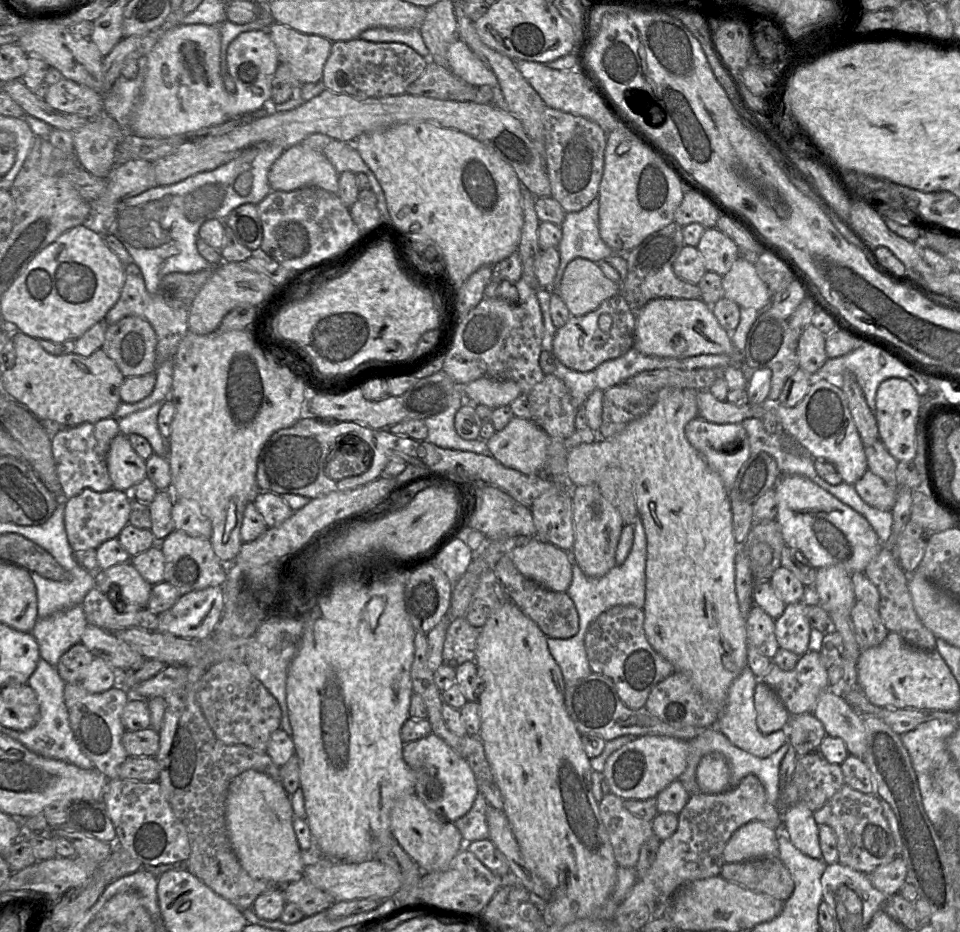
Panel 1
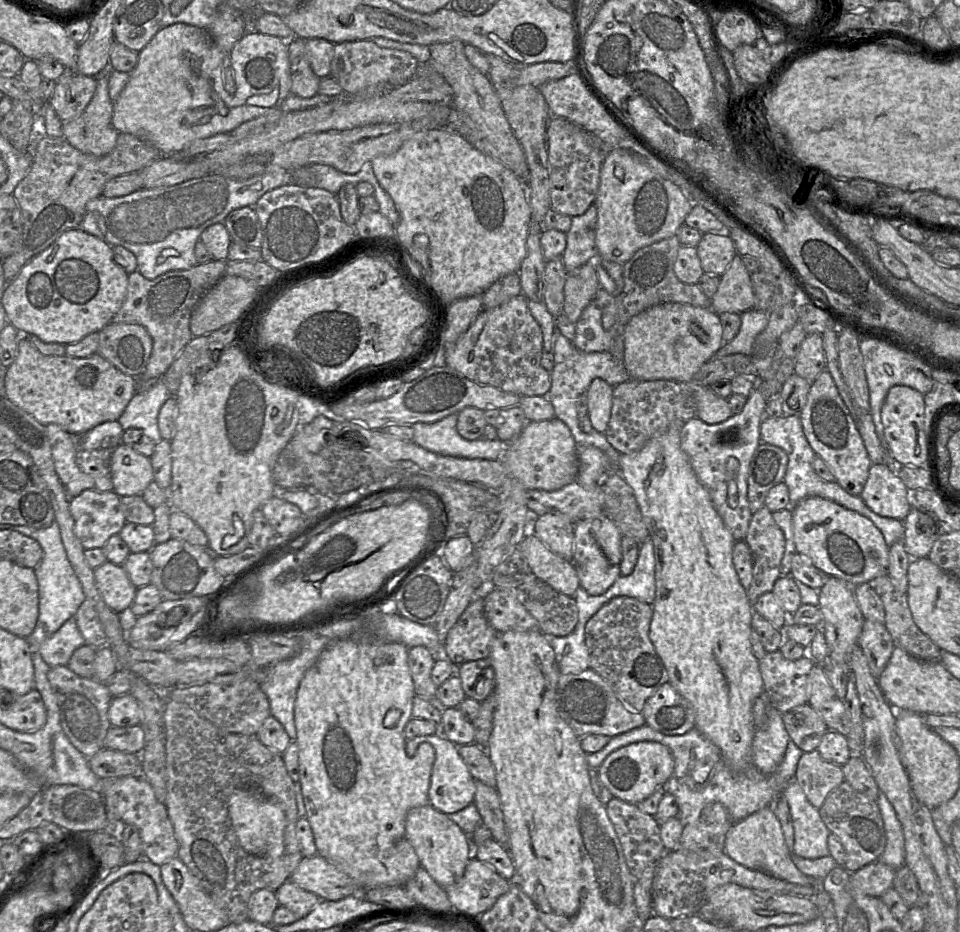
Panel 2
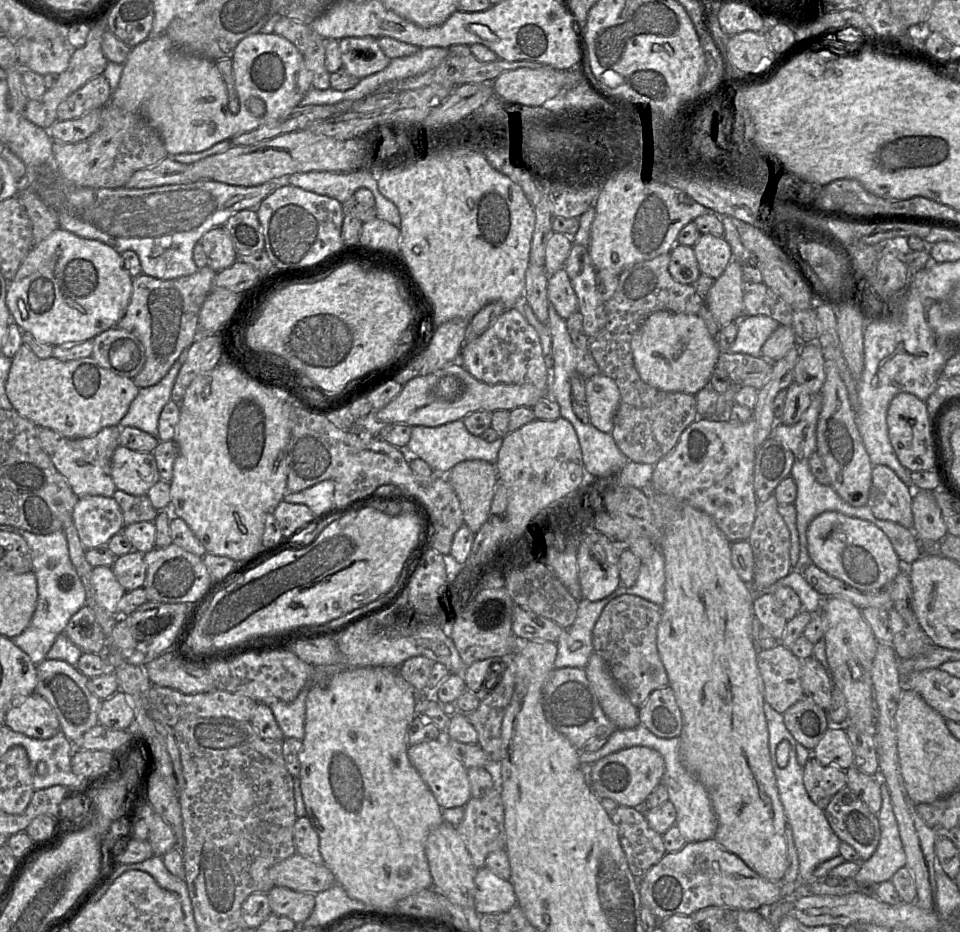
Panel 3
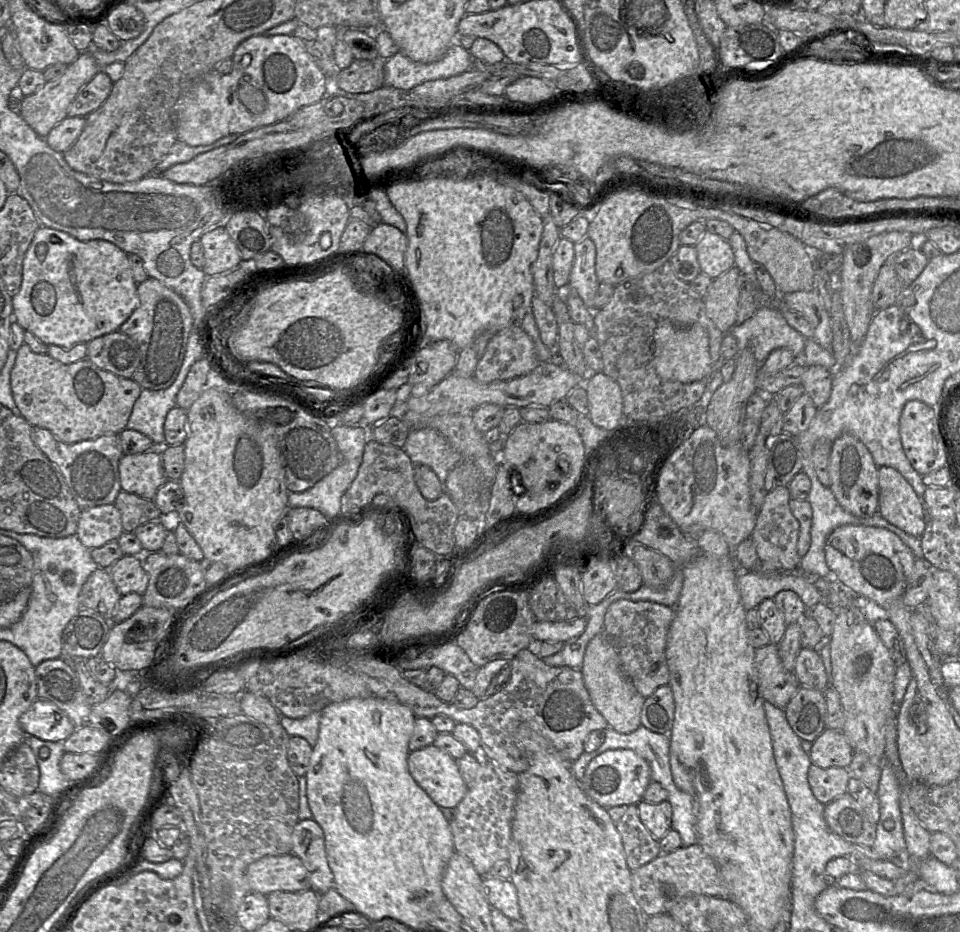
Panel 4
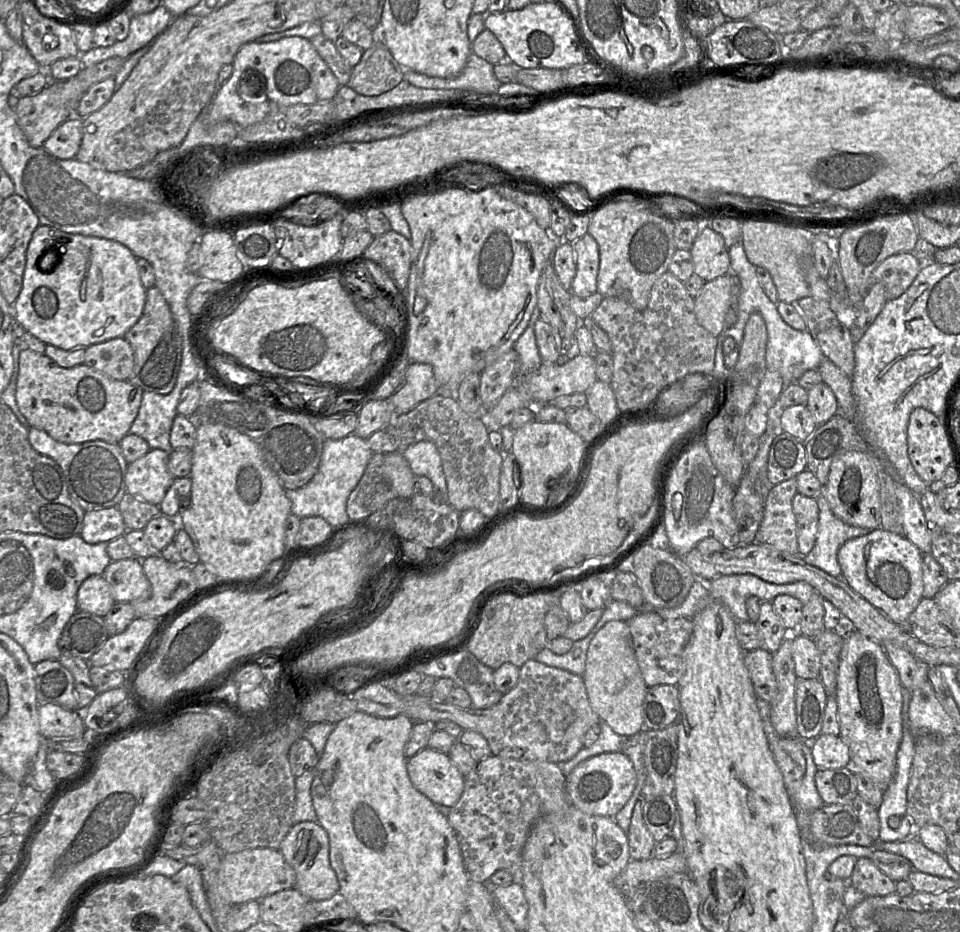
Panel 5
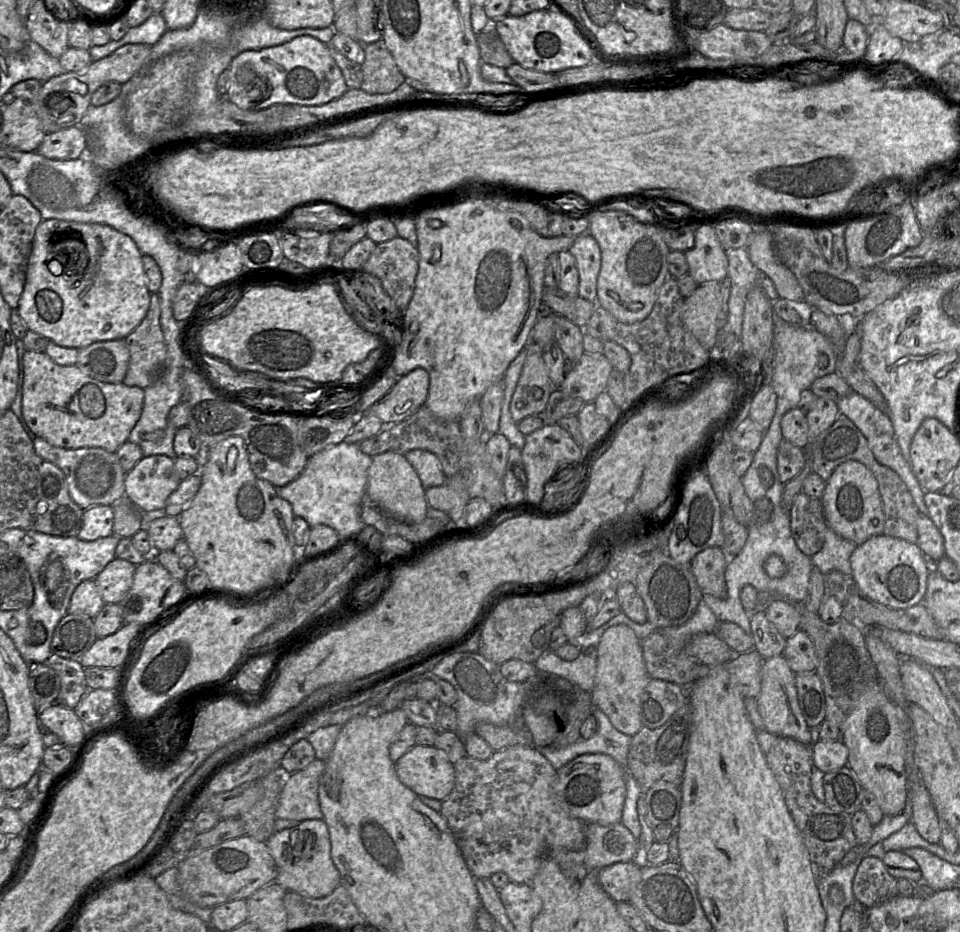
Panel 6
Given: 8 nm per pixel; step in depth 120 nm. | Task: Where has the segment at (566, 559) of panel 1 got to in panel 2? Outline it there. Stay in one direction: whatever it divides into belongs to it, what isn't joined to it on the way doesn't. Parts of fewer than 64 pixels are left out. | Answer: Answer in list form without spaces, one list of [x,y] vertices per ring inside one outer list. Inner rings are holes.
[[[536,535],[524,537],[517,545],[517,549],[524,555],[527,564],[537,578],[559,593],[574,596],[580,584],[572,561],[553,553]]]

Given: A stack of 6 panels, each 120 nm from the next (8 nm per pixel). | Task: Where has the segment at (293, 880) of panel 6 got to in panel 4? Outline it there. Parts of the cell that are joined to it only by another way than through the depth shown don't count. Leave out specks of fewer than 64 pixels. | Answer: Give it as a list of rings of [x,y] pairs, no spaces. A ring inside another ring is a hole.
[[[313,818],[299,820],[295,825],[292,853],[301,859],[308,870],[310,889],[324,894],[335,888],[334,876],[326,857],[324,833]]]

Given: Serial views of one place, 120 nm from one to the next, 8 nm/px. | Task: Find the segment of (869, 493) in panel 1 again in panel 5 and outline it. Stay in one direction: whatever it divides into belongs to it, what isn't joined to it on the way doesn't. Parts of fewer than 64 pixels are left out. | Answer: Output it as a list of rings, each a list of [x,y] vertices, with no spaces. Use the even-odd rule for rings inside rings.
[[[895,482],[895,493],[902,516],[904,536],[922,554],[930,554],[932,536],[927,527],[919,496],[913,493],[904,483],[897,482]]]

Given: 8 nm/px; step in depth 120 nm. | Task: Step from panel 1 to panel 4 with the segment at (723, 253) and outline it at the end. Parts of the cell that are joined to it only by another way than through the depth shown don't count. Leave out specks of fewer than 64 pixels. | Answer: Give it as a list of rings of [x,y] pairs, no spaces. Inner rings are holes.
[[[705,231],[695,248],[701,272],[712,280],[735,266],[730,243],[715,233]]]

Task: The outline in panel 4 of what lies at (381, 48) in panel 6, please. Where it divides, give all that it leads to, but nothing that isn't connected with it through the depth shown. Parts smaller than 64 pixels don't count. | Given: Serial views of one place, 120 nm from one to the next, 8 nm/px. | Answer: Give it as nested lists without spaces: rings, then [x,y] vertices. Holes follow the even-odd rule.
[[[381,57],[354,59],[351,65],[337,75],[339,88],[349,93],[368,93],[384,86],[384,64]]]

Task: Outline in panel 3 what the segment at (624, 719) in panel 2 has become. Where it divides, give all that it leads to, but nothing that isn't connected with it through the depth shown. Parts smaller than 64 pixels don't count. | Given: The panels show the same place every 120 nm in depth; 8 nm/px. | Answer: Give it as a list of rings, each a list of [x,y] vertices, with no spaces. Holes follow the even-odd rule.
[[[555,668],[542,689],[541,703],[547,721],[578,751],[582,751],[587,741],[593,737],[608,738],[617,730],[615,723],[606,716],[601,708],[583,668]]]

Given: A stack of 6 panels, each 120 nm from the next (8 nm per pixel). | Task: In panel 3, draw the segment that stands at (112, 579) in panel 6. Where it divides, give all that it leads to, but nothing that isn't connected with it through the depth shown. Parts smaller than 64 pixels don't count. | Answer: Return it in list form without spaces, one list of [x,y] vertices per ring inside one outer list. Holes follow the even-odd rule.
[[[132,550],[125,555],[116,557],[112,570],[117,581],[126,592],[144,586],[146,578],[144,554]]]

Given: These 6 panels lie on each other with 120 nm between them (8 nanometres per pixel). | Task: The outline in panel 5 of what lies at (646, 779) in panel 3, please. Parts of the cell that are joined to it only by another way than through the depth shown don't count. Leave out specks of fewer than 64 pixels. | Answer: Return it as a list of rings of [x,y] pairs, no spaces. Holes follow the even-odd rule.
[[[605,752],[586,759],[566,776],[566,791],[571,803],[588,814],[614,817],[628,802],[637,784],[630,758],[621,752]]]

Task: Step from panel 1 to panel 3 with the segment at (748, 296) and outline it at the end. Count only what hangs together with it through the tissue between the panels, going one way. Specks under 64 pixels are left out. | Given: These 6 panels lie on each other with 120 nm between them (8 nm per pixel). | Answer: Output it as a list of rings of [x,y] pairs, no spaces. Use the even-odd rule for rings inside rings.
[[[731,260],[723,273],[714,280],[705,301],[720,326],[739,321],[743,314],[742,267]]]

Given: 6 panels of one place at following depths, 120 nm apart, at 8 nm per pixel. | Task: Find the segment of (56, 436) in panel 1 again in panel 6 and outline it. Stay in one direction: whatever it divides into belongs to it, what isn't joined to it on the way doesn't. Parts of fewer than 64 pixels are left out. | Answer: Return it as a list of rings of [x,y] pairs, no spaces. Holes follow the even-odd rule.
[[[38,436],[33,437],[33,444],[40,457],[54,463],[63,471],[72,500],[83,510],[95,505],[113,505],[116,500],[125,496],[124,479],[127,472],[121,467],[116,453],[99,447],[57,447]]]

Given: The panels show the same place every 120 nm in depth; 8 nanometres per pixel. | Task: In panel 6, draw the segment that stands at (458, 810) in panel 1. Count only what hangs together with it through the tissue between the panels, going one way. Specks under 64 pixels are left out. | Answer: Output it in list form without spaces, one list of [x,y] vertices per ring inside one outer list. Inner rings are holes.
[[[416,744],[395,764],[399,780],[418,796],[444,801],[455,786],[454,764],[435,746]]]

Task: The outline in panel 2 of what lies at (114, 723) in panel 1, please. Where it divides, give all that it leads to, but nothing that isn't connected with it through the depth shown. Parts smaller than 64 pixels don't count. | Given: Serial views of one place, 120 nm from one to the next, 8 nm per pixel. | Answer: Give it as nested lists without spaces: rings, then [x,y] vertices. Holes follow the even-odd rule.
[[[67,665],[50,667],[47,677],[57,698],[63,731],[73,746],[87,758],[106,748],[105,737],[112,726],[108,711],[113,699],[106,685],[77,675]]]

